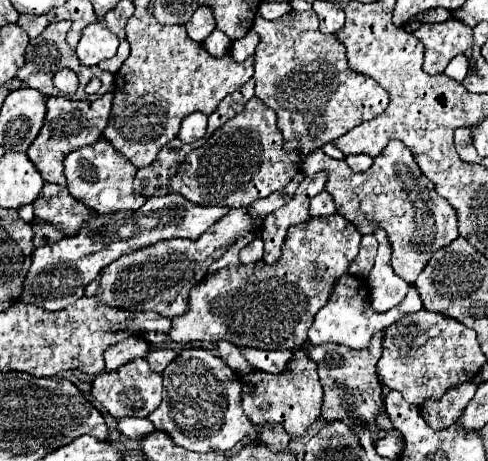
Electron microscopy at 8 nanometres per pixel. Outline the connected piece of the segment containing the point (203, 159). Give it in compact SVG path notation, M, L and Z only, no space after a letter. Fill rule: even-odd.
M251 98L245 104L245 110L231 120L227 120L201 148L191 150L185 160L179 164L179 170L169 178L169 194L179 194L199 206L225 206L239 208L249 206L257 198L265 198L277 190L283 190L291 178L299 172L301 154L297 150L285 150L285 138L277 128L277 114L259 98Z

